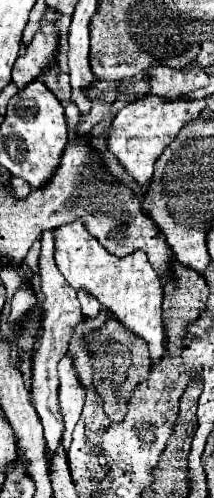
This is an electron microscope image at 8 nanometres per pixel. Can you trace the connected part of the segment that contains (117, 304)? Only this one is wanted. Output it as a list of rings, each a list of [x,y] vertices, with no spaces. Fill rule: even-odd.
[[[75,219],[73,223],[53,229],[53,237],[55,237],[55,263],[61,275],[65,277],[65,281],[75,289],[83,287],[89,293],[93,293],[99,299],[99,303],[107,311],[111,311],[127,331],[145,337],[149,345],[151,363],[161,361],[165,353],[165,337],[163,337],[163,321],[161,321],[163,287],[155,269],[147,261],[145,253],[137,251],[127,259],[113,257],[85,229],[81,219]]]

